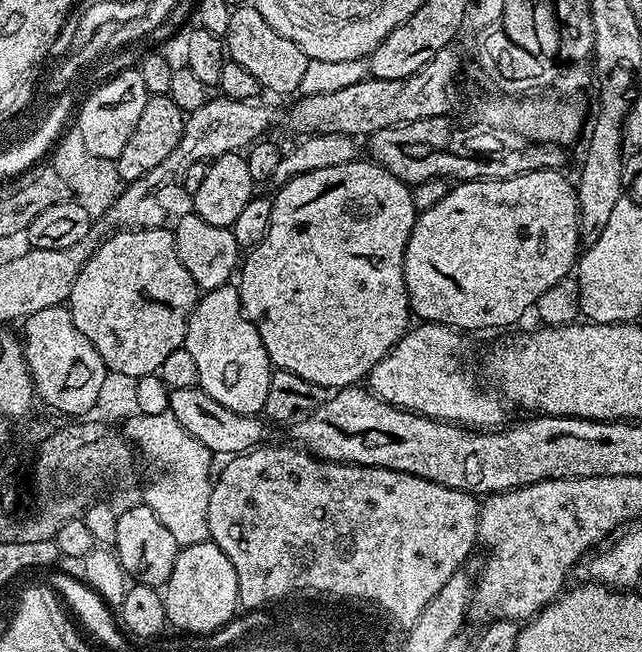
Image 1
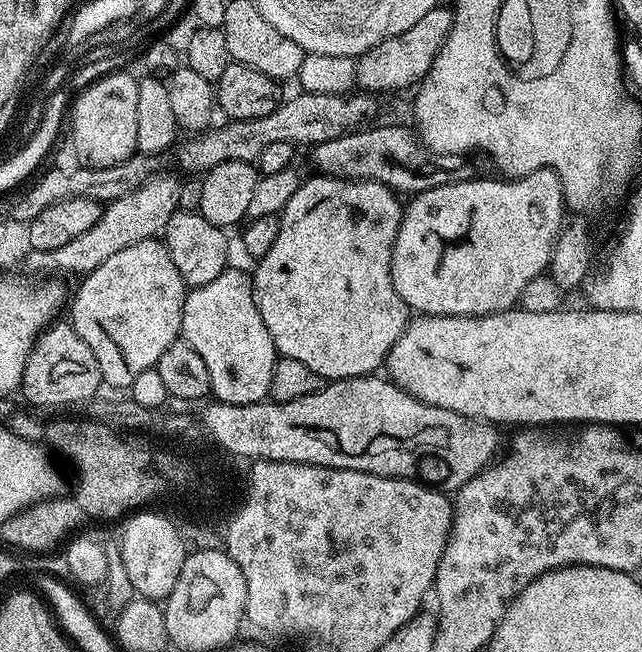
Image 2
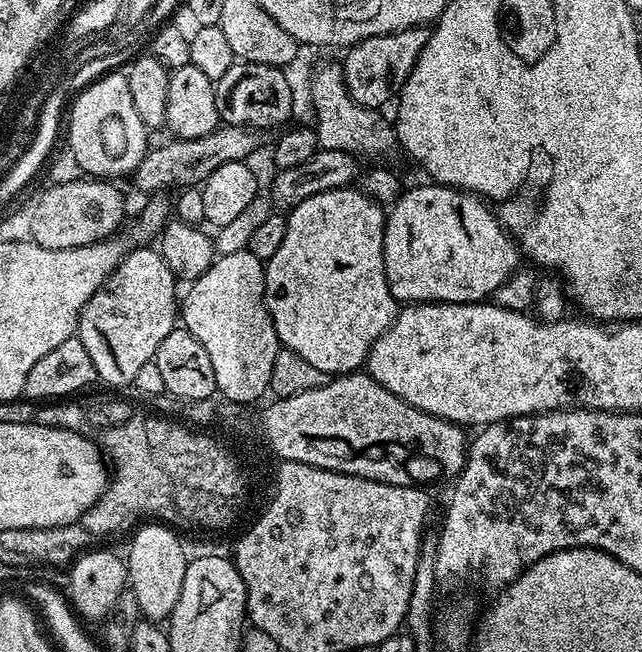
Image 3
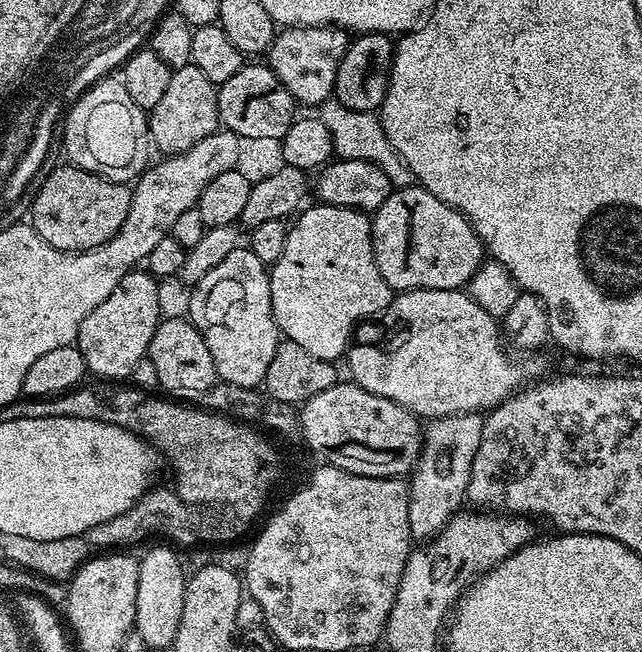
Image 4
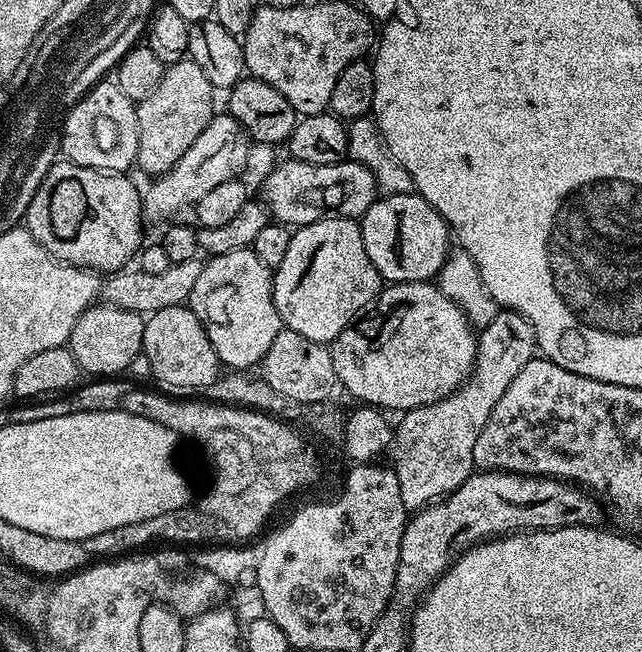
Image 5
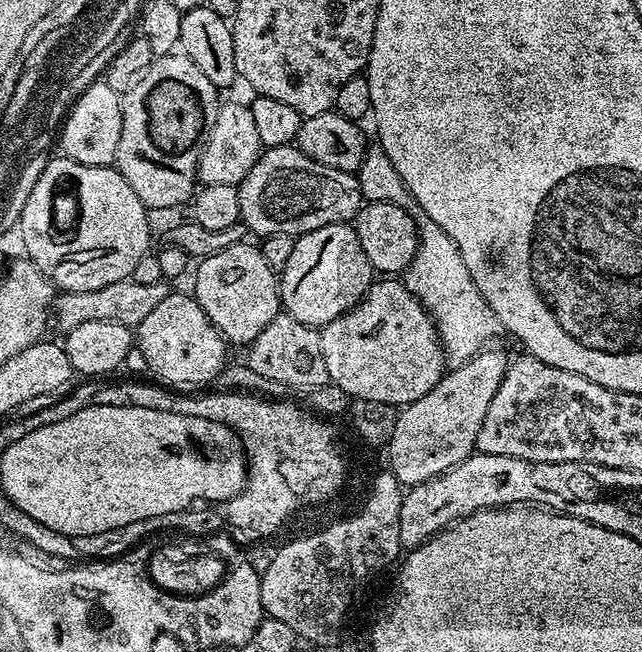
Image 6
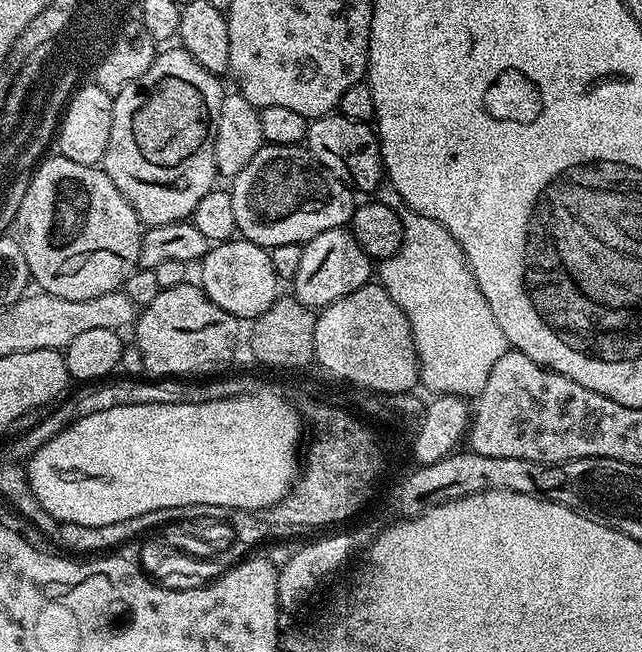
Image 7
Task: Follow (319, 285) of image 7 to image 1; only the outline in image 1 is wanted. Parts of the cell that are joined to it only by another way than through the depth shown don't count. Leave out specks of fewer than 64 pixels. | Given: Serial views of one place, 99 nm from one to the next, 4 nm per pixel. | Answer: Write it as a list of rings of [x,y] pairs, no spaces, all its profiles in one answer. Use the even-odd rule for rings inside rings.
[[[357,158],[346,162],[346,166],[329,166],[326,170],[310,170],[310,174],[298,174],[298,178],[279,185],[277,192],[280,193],[272,200],[270,230],[266,230],[266,238],[262,238],[262,242],[258,242],[258,246],[243,257],[238,268],[240,305],[244,307],[244,314],[250,323],[258,330],[273,369],[298,374],[298,378],[306,378],[306,382],[314,382],[329,390],[359,385],[374,370],[374,366],[378,366],[378,362],[386,358],[386,354],[410,327],[408,291],[404,281],[404,248],[408,245],[418,215],[412,201],[412,188],[394,178],[390,170],[371,159]]]

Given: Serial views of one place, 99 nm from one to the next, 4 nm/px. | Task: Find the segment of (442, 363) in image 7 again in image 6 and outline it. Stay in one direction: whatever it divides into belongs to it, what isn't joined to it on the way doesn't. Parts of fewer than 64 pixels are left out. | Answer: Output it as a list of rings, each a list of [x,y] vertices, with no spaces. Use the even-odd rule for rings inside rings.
[[[379,146],[369,147],[368,153],[362,158],[360,171],[355,175],[365,201],[377,200],[402,206],[402,210],[414,218],[420,241],[410,266],[403,273],[404,284],[420,299],[422,306],[436,321],[436,332],[444,346],[447,363],[455,366],[474,358],[495,341],[492,339],[496,332],[501,331],[501,327],[494,310],[490,310],[490,302],[482,298],[474,278],[470,278],[470,270],[466,270],[466,262],[462,262],[462,254],[454,238],[450,238],[450,234],[446,234],[446,230],[442,230],[442,226],[438,226],[438,222],[434,222],[434,218],[430,218],[430,214],[418,206],[418,198],[410,194],[398,170],[394,170],[394,162],[386,158]]]

